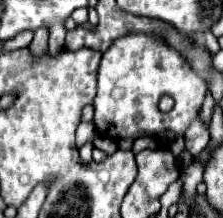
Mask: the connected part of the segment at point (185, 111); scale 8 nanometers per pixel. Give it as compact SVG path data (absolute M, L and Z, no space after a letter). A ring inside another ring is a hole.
M129 33L113 41L103 53L97 81L97 97L93 101L95 125L101 135L111 139L127 139L139 131L151 135L175 131L177 135L183 135L189 121L199 113L207 89L205 81L193 71L189 61L161 37L151 33ZM111 93L119 93L119 99L107 99ZM163 93L173 93L175 99L175 107L169 113L159 111L159 99Z

